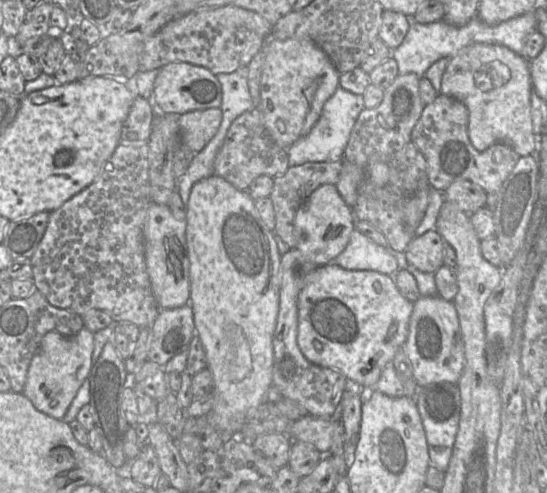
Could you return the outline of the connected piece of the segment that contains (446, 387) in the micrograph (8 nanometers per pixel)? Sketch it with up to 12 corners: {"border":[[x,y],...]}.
{"border":[[450,382],[414,395],[432,465],[445,472],[460,421]]}

